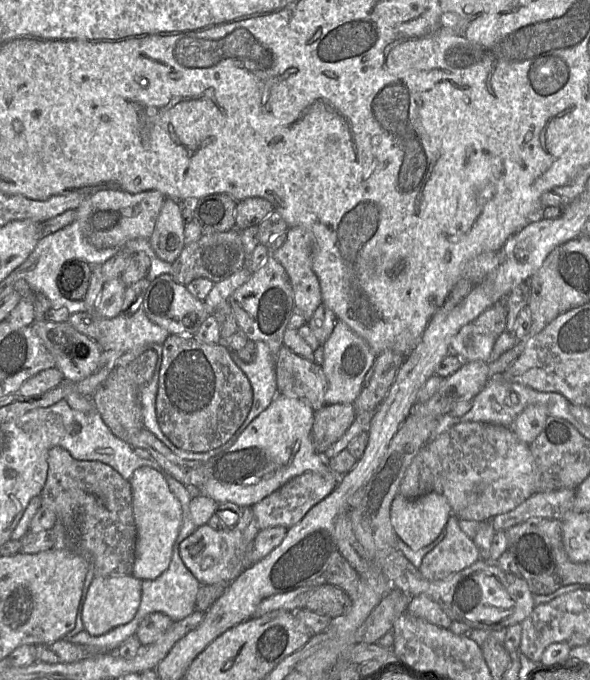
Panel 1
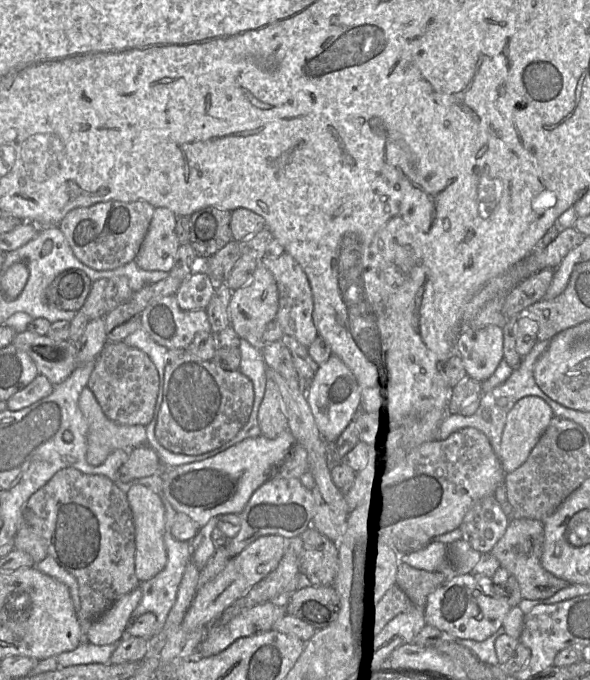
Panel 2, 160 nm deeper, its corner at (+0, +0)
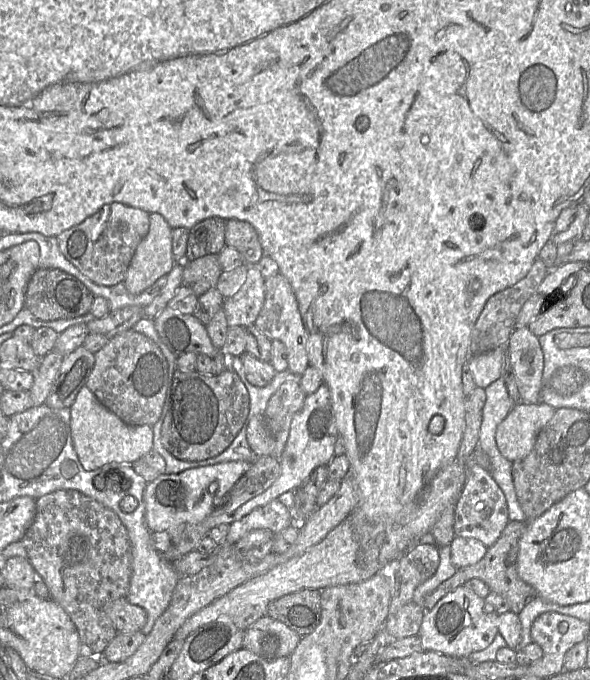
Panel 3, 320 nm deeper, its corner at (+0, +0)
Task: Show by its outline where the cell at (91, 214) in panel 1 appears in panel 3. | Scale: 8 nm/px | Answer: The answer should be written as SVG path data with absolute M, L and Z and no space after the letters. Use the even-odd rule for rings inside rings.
M119 202L105 204L83 222L56 236L58 245L68 261L94 283L113 286L123 282L141 240L149 231L149 213Z

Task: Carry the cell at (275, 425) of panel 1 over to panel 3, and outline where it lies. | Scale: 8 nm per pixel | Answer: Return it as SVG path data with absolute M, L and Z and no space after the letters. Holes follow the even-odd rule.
M244 461L222 462L177 474L162 474L148 482L143 493L148 528L152 532L165 531L170 535L172 544L178 543L179 535L187 525L201 522L225 501L250 465Z

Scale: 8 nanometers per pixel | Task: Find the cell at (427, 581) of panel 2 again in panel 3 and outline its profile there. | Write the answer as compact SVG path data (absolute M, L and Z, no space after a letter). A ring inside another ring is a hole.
M510 520L499 539L494 545L487 548L485 556L478 563L458 569L452 577L441 583L433 592L426 596L423 605L425 611L431 610L440 599L459 586L463 586L469 580L477 578L485 582L490 591L501 595L509 604L510 611L519 615L529 601L538 597L535 590L519 577L517 570L519 540L526 530L526 525L526 522Z

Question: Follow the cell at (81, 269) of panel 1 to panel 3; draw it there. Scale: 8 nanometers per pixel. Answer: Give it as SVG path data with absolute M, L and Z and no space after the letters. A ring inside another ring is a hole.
M37 268L27 285L24 307L43 321L89 317L94 297L92 292L71 274L55 268Z

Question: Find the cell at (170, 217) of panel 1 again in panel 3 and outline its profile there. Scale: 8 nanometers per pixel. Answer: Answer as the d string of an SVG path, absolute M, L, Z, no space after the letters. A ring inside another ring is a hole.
M149 214L149 231L138 244L123 281L130 294L142 293L172 270L172 230L161 214Z

